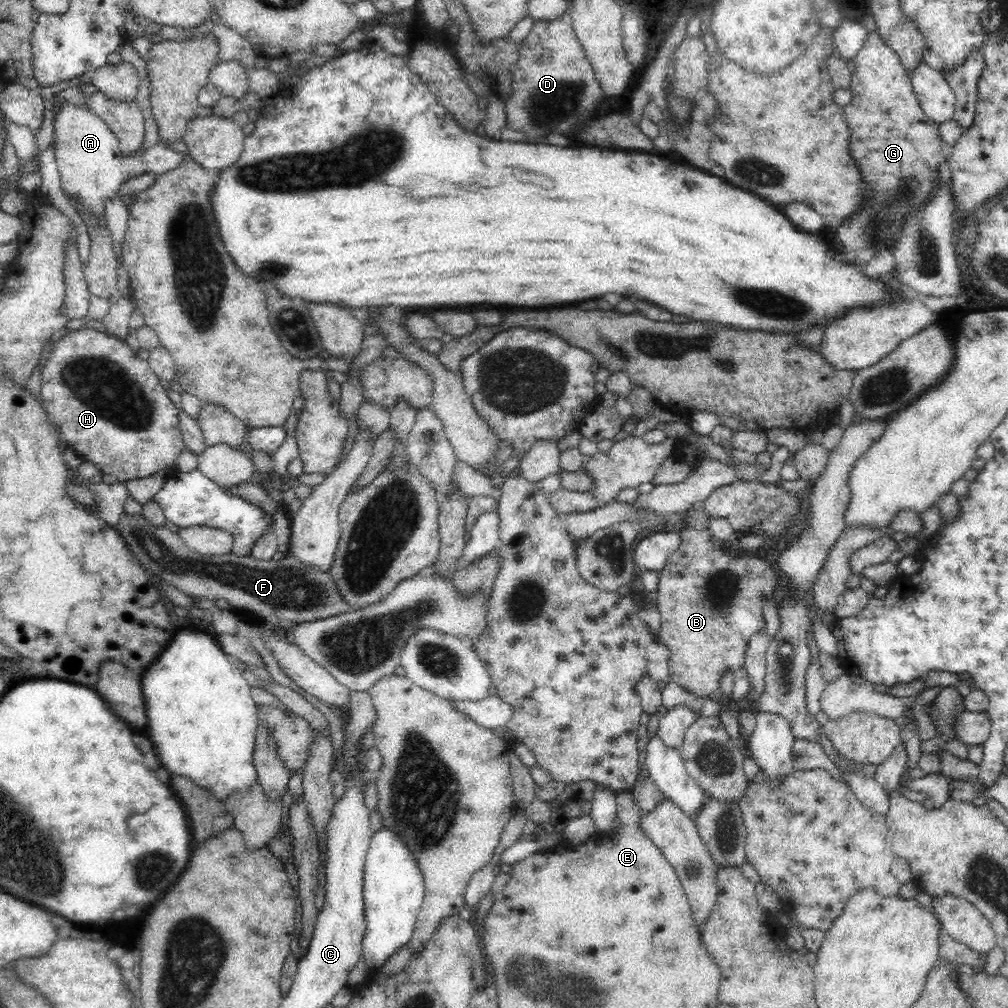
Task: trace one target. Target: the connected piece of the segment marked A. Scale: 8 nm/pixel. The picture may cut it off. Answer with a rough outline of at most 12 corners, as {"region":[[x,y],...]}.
{"region":[[60,104],[51,145],[63,192],[104,215],[126,178],[119,138]]}

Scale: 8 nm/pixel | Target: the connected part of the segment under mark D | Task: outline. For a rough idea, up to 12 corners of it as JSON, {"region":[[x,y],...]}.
{"region":[[568,13],[520,43],[507,127],[578,126],[604,94]]}

